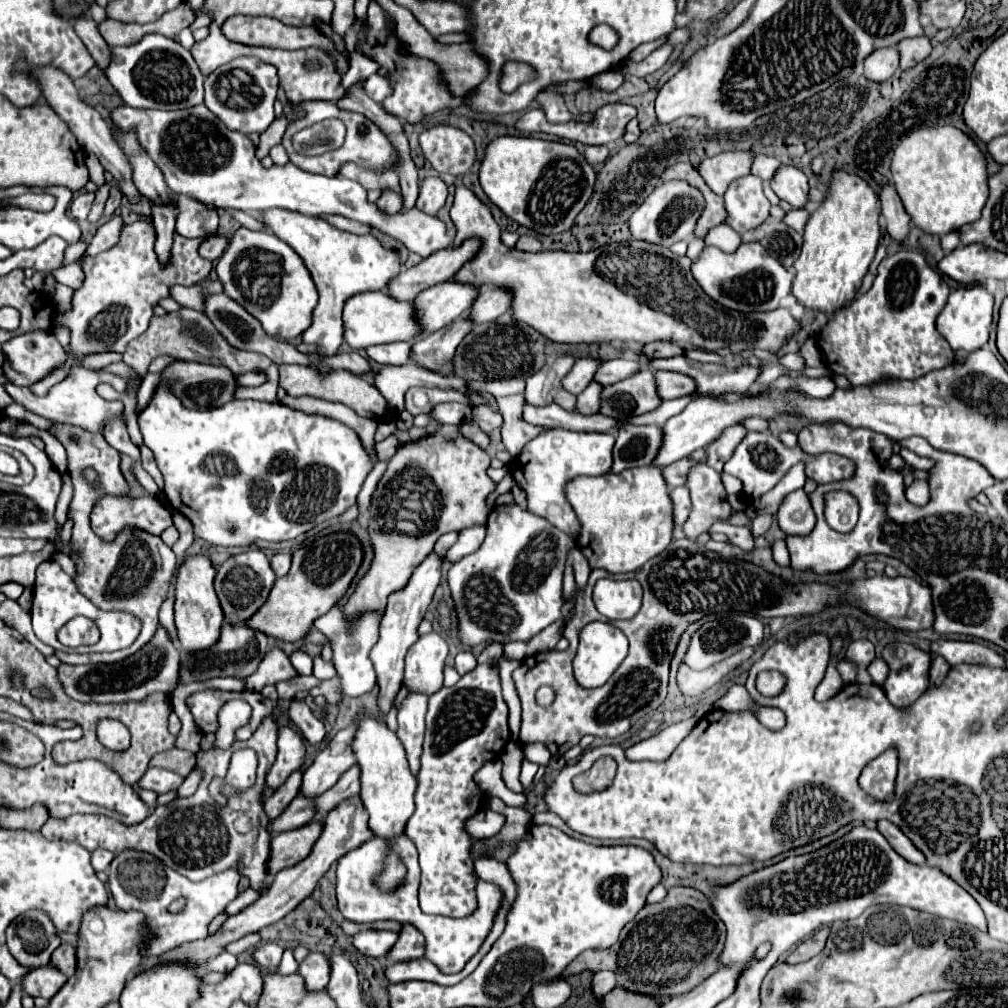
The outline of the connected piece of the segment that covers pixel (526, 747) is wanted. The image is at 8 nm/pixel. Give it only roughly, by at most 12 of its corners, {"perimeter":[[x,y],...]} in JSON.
{"perimeter":[[522,744],[526,760],[548,766],[550,752],[544,744]]}

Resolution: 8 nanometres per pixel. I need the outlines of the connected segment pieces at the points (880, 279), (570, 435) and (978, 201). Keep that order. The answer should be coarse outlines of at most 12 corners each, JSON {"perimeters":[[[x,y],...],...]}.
{"perimeters":[[[922,254],[872,288],[818,334],[852,386],[954,362],[938,332],[948,284]],[[552,428],[510,472],[528,510],[572,538],[574,476],[612,468],[614,434]],[[954,126],[894,150],[892,184],[926,234],[980,218],[986,160]]]}

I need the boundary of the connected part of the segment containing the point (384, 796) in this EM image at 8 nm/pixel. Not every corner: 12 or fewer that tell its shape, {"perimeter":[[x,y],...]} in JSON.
{"perimeter":[[360,714],[352,750],[378,838],[402,834],[416,776],[384,720]]}

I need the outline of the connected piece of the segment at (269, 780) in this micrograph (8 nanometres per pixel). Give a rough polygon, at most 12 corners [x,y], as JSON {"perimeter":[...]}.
{"perimeter":[[280,726],[278,756],[266,774],[264,786],[282,786],[296,760],[304,760],[302,734]]}

